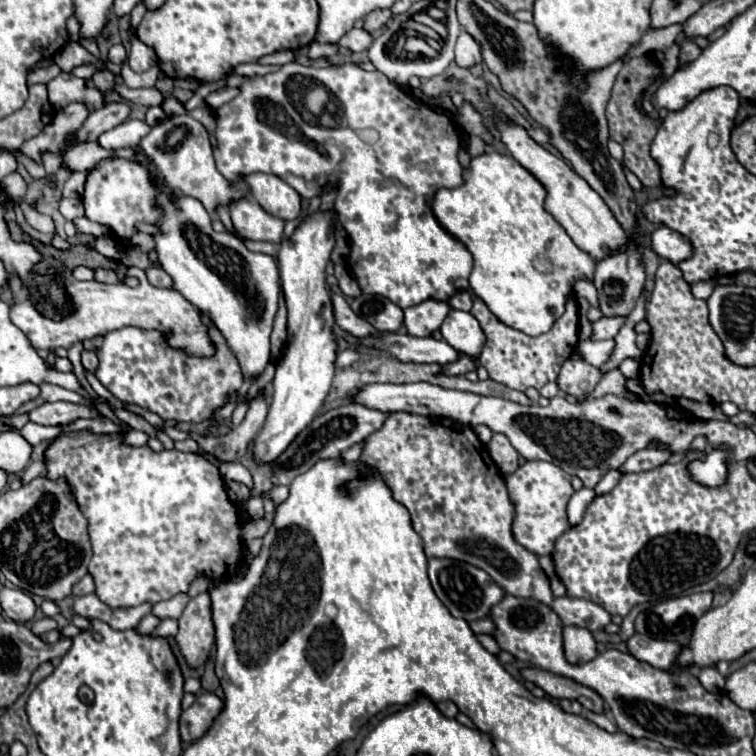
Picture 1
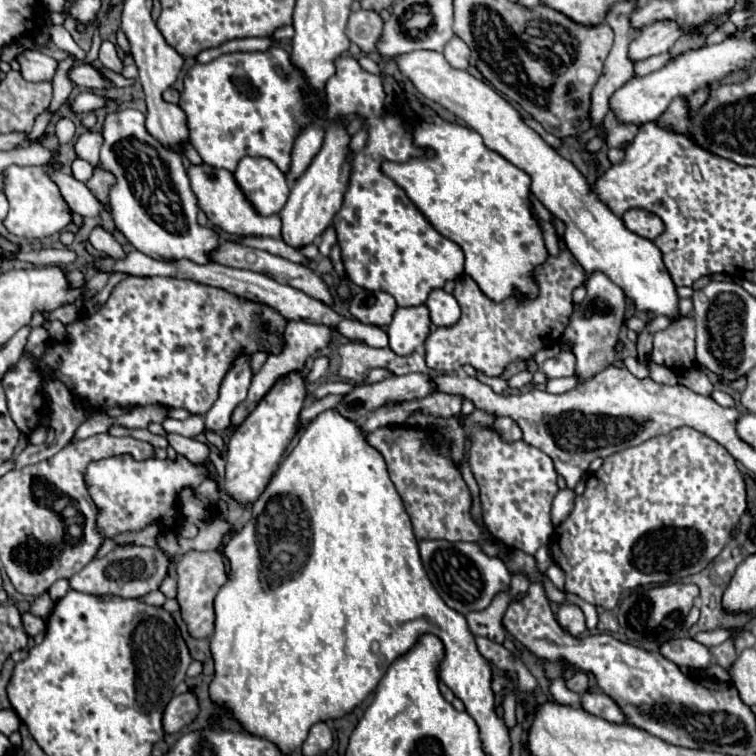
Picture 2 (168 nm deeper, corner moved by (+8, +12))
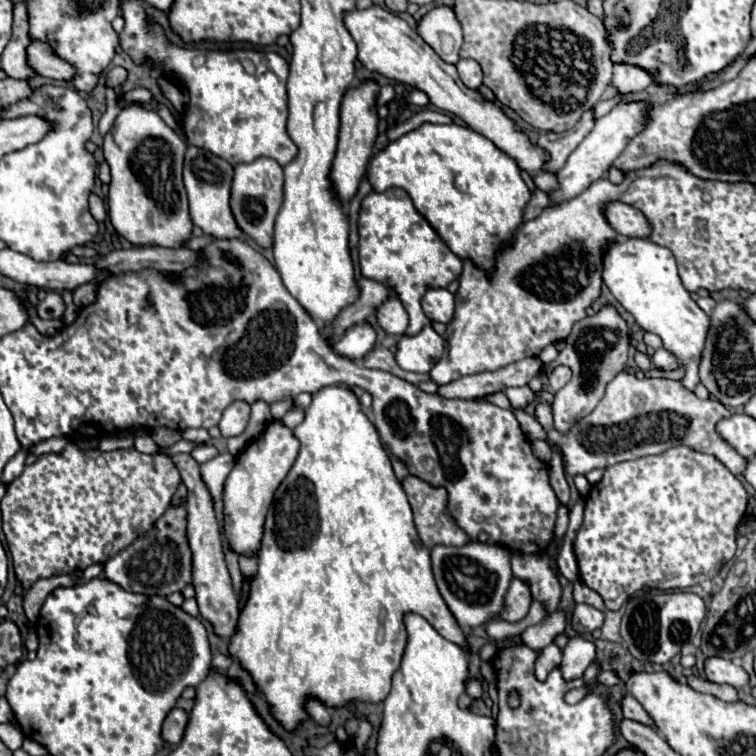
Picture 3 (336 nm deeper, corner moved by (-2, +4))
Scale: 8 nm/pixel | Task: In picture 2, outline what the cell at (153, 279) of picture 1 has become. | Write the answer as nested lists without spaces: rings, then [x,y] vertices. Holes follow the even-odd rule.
[[[94,228],[88,242],[98,250],[98,252],[104,252],[106,256],[112,256],[112,258],[122,258],[126,252],[122,250],[122,246],[114,240],[114,236],[110,232],[106,232],[104,228]]]

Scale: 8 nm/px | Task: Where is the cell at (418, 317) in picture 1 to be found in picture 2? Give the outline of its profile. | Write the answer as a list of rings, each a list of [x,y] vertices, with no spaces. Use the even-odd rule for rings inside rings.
[[[424,304],[398,308],[392,324],[386,328],[386,334],[390,340],[388,348],[398,356],[410,356],[412,352],[420,350],[426,336],[430,334],[428,308]]]

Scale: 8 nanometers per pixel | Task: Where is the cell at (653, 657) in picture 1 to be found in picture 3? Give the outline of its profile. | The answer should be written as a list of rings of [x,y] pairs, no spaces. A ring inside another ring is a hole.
[[[712,656],[704,660],[704,674],[710,682],[718,684],[732,684],[734,688],[746,688],[748,686],[748,674],[734,662]]]

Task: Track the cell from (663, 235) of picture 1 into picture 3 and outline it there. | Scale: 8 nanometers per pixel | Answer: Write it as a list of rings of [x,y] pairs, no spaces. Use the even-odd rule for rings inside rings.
[[[612,202],[606,206],[606,218],[610,222],[610,226],[620,234],[620,236],[626,236],[626,238],[648,238],[652,228],[650,228],[650,222],[646,220],[646,216],[628,206],[628,204],[622,204],[622,202]]]

